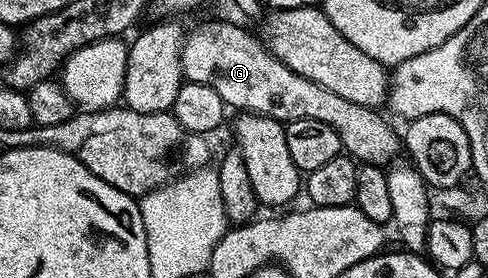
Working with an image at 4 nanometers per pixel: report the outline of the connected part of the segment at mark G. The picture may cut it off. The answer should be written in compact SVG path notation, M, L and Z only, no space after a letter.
M205 21L198 29L193 29L190 33L188 30L181 43L181 76L185 81L207 83L215 87L219 91L219 99L223 99L230 110L261 113L282 123L319 119L319 123L327 123L337 132L342 150L348 156L366 165L388 166L398 160L397 152L402 152L402 138L393 134L392 127L380 117L377 109L351 103L351 99L343 99L343 95L335 95L335 91L327 91L327 87L319 87L319 83L311 83L311 79L295 75L295 71L291 71L287 63L275 59L273 52L265 46L256 32L248 33L241 25L232 25L229 21Z

